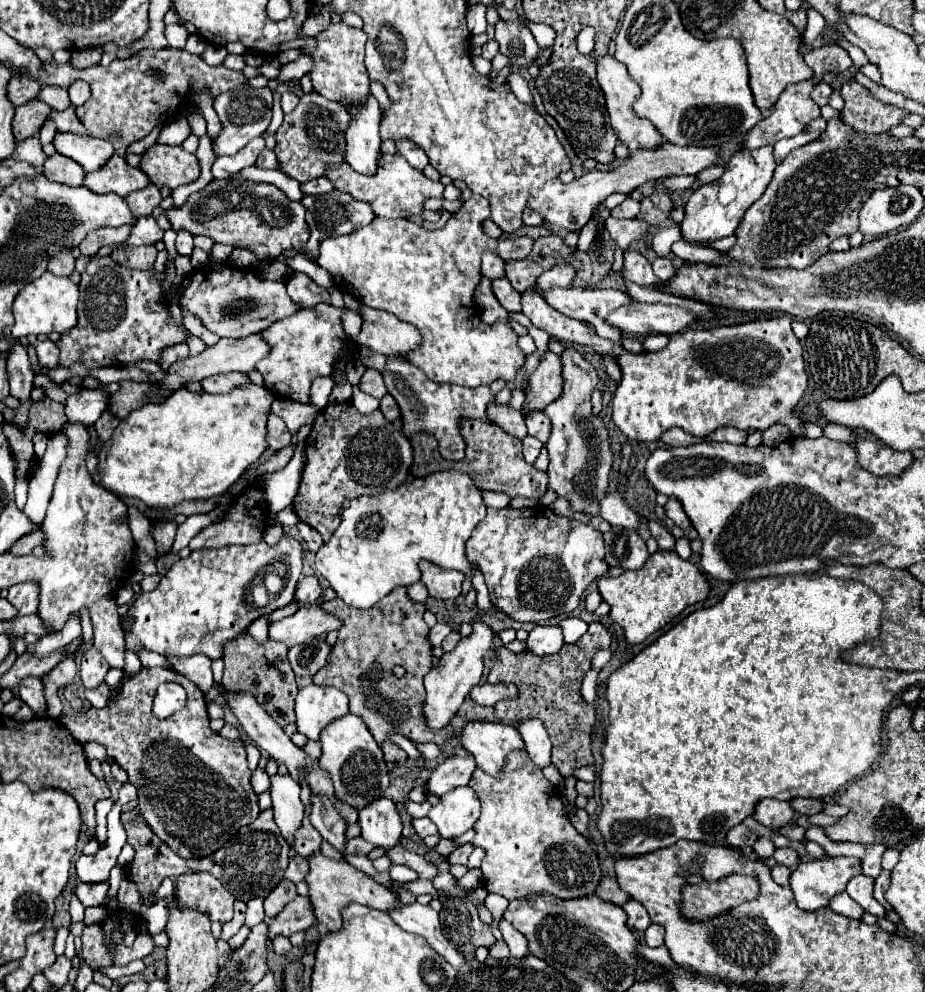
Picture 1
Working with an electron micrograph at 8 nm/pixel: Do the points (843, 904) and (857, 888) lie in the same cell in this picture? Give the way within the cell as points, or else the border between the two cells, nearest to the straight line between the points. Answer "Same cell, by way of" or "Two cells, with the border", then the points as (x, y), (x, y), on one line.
Two cells, with the border (845, 891), (849, 894), (849, 897), (853, 899), (853, 901), (856, 901), (856, 904), (859, 904), (864, 909), (864, 912)

